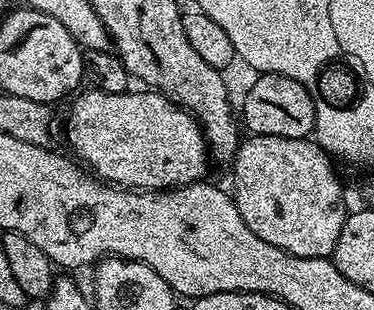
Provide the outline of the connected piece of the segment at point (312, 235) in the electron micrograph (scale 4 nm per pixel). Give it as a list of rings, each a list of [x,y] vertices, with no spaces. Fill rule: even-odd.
[[[246,136],[231,162],[231,196],[239,215],[243,215],[243,223],[259,239],[267,239],[267,243],[291,255],[332,258],[347,216],[341,202],[341,181],[332,163],[330,154],[313,139]]]

